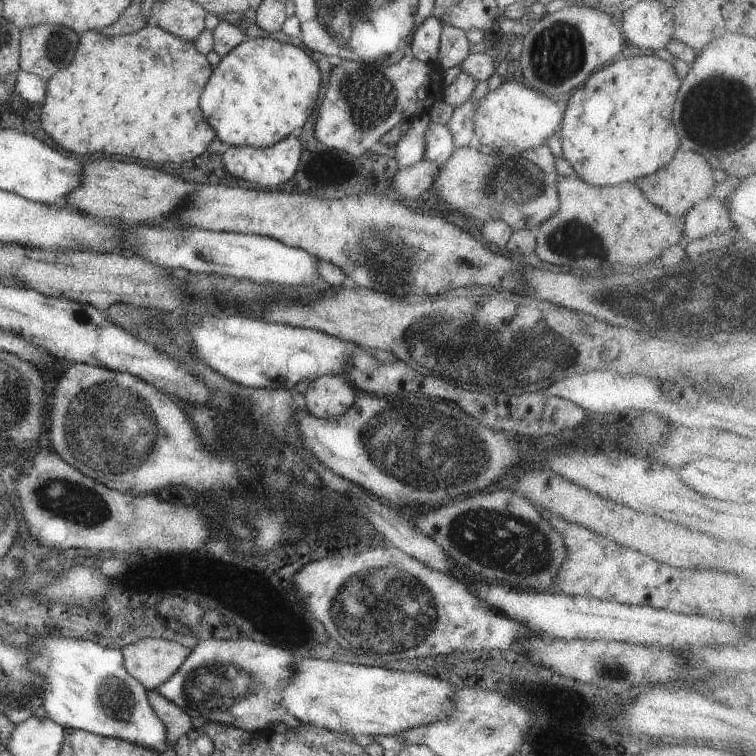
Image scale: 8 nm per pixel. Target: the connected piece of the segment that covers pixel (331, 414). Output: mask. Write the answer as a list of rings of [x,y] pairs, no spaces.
[[[324,375],[313,380],[304,392],[308,412],[319,419],[341,417],[353,404],[352,383],[342,375]]]

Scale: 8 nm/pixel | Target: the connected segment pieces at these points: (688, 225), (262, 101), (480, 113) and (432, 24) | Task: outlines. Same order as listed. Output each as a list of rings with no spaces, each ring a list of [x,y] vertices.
[[[711,195],[699,200],[682,219],[684,221],[683,232],[686,233],[690,241],[718,232],[723,235],[736,231],[727,206]]]
[[[250,37],[221,57],[203,86],[199,105],[206,122],[215,130],[215,138],[221,140],[224,146],[267,147],[286,138],[308,120],[312,110],[316,109],[320,84],[322,78],[318,63],[304,50],[269,37]]]
[[[507,79],[494,91],[489,91],[486,96],[482,97],[478,102],[480,104],[475,110],[474,121],[474,144],[484,144],[484,146],[492,146],[493,149],[500,149],[503,145],[516,148],[517,151],[523,151],[529,148],[537,147],[545,144],[545,140],[553,135],[553,132],[560,130],[560,122],[563,119],[563,113],[556,105],[556,99],[549,97],[542,91],[530,88],[528,85]]]
[[[426,17],[426,20],[414,31],[410,53],[422,62],[436,62],[443,23],[439,18]]]

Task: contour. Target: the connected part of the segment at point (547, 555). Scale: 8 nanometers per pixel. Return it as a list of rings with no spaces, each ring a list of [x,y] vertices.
[[[500,490],[500,492],[484,492],[480,491],[478,494],[472,494],[472,496],[462,496],[462,498],[455,498],[449,501],[448,504],[438,506],[434,509],[412,509],[411,507],[408,512],[410,512],[410,520],[416,520],[416,526],[422,530],[422,534],[430,536],[436,541],[438,546],[444,548],[444,552],[448,552],[450,558],[454,558],[460,566],[468,566],[472,572],[480,574],[484,580],[492,580],[492,582],[506,582],[506,585],[510,584],[510,587],[517,586],[518,588],[532,588],[532,590],[546,590],[546,588],[552,588],[553,580],[561,567],[561,564],[566,560],[567,548],[560,533],[547,521],[539,512],[539,510],[534,506],[527,498],[523,496],[516,496],[514,492],[510,490]]]

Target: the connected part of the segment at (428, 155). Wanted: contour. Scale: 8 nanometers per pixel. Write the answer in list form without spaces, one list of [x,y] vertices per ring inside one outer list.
[[[432,121],[426,129],[425,139],[424,160],[433,162],[437,166],[443,165],[456,149],[452,133],[446,125]]]

